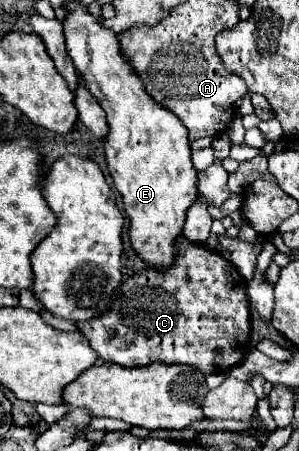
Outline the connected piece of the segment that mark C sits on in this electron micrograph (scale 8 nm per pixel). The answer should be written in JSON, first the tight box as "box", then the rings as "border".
{"box":[77,238,251,376],"border":[[[185,238],[179,246],[177,262],[163,270],[145,268],[125,284],[121,284],[121,292],[115,298],[115,304],[103,316],[91,318],[89,322],[77,322],[91,348],[105,362],[115,362],[127,368],[133,366],[149,366],[153,362],[161,364],[185,364],[201,370],[205,376],[221,374],[229,368],[243,362],[249,352],[249,336],[251,336],[251,316],[249,316],[249,300],[245,292],[229,292],[229,285],[236,286],[242,276],[237,268],[225,260],[219,252],[209,250],[203,244],[189,242]]]}

